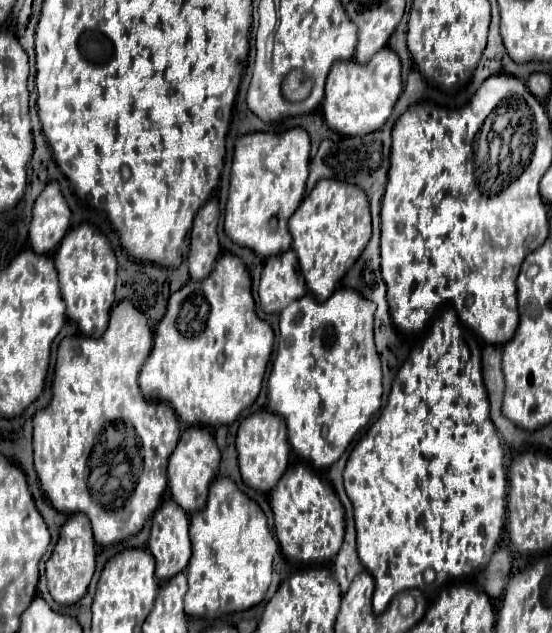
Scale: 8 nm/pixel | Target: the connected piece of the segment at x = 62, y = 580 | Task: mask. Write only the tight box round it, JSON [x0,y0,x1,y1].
[46,514,96,606]

